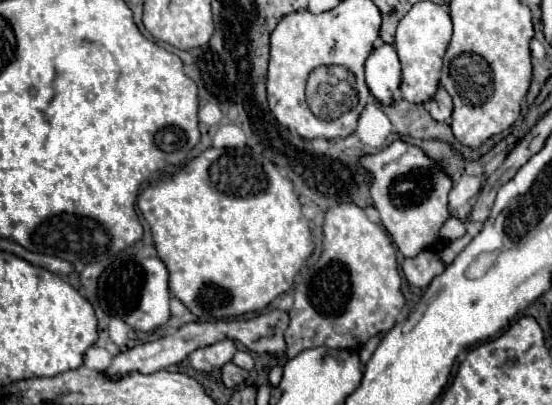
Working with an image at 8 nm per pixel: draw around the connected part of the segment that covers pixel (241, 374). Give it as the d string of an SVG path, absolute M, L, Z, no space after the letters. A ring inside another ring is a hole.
M227 363L223 367L223 383L227 387L241 387L249 377L249 371L245 369L239 369L235 363Z

